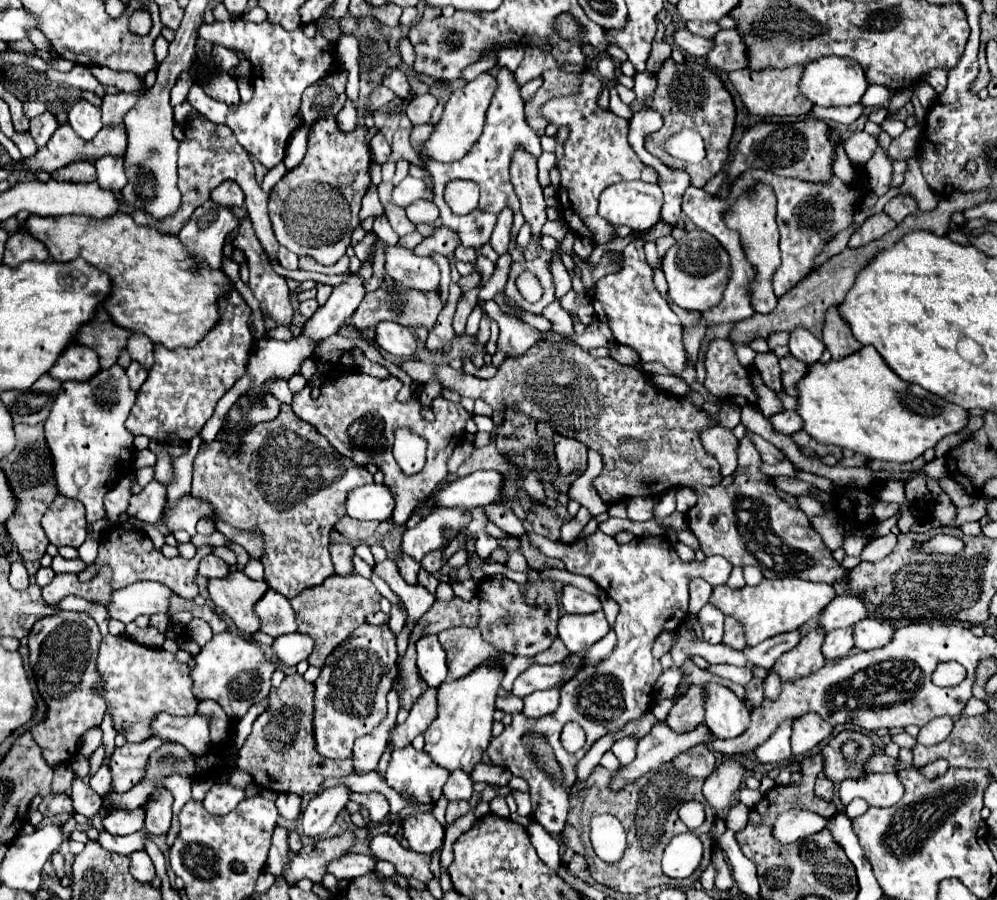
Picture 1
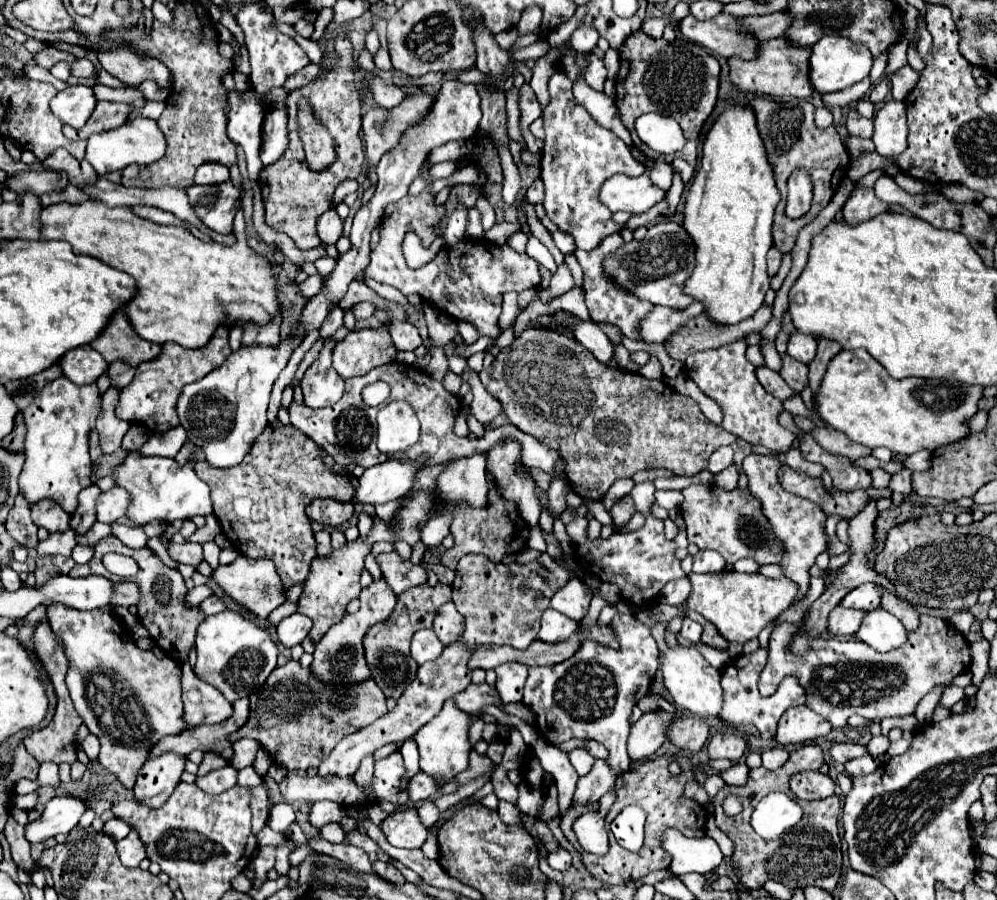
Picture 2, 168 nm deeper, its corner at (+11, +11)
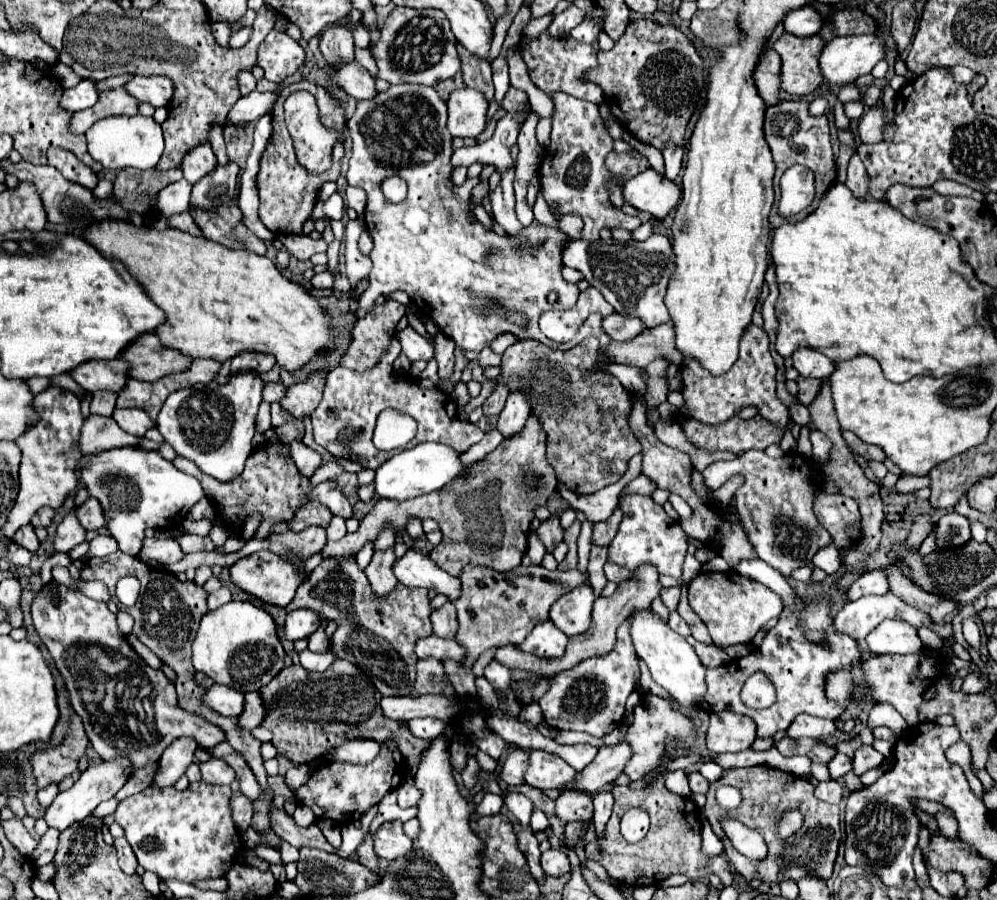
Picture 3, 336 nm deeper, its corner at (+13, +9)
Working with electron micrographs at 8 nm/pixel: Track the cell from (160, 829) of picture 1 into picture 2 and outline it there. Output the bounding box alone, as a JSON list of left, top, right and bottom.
[133,752,187,808]

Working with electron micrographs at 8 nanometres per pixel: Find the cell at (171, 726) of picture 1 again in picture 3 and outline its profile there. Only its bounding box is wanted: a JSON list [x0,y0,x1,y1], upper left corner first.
[203,684,243,716]

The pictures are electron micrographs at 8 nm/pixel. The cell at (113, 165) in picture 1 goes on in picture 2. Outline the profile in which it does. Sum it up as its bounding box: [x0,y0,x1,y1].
[85,114,167,176]

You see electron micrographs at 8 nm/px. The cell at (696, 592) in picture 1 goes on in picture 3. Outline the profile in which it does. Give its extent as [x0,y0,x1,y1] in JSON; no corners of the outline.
[659,586,681,610]

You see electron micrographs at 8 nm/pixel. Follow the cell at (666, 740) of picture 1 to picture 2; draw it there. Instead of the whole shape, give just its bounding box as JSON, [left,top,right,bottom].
[573,760,617,804]

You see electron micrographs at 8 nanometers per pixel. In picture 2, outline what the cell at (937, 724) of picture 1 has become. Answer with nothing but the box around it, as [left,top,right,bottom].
[941,684,965,708]

